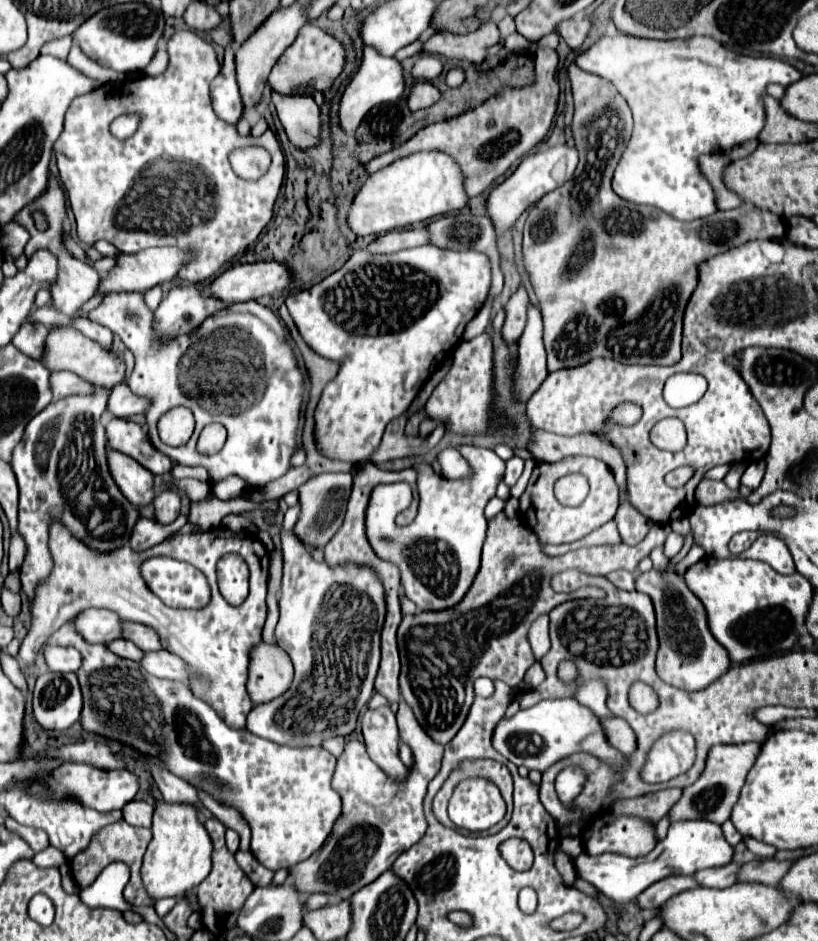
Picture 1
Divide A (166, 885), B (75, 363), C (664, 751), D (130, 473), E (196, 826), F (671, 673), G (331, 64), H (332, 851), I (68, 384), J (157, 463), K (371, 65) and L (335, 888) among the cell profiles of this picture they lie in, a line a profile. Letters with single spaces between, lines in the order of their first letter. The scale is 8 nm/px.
A E
B
C
D
F
G
H L
I
J
K

